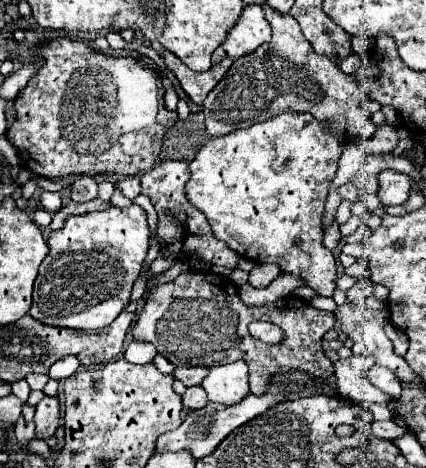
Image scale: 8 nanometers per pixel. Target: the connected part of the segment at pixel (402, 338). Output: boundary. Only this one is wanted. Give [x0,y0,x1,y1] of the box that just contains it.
[387,323,407,357]

